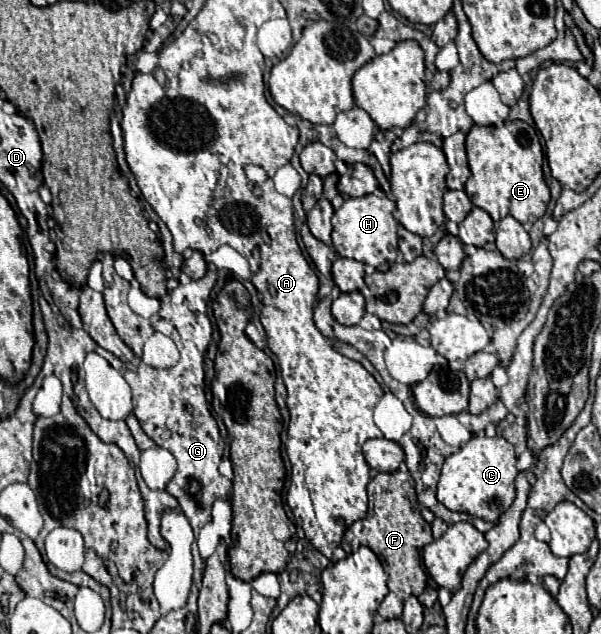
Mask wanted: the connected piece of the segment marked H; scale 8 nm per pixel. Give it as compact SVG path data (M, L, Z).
M365 195L359 199L345 199L345 203L335 211L331 223L331 241L335 251L341 257L349 257L355 261L361 261L365 265L371 265L379 271L389 269L389 265L395 263L397 257L397 219L393 217L395 203L387 197L377 195Z

